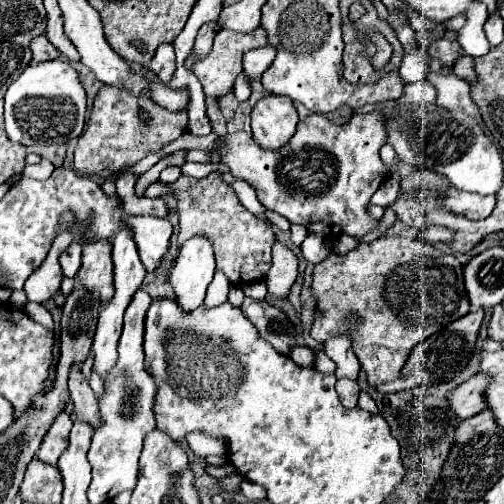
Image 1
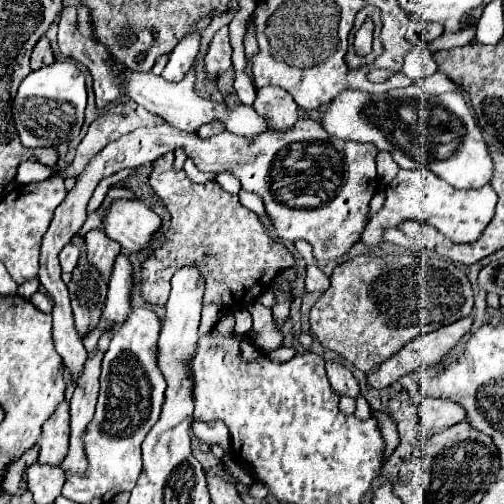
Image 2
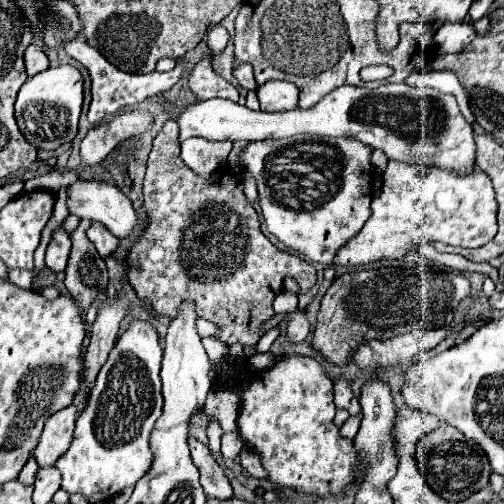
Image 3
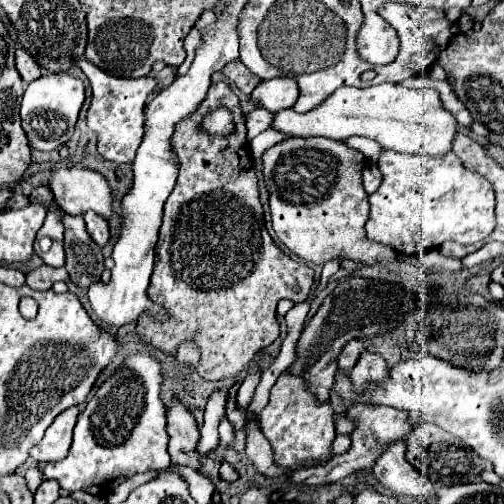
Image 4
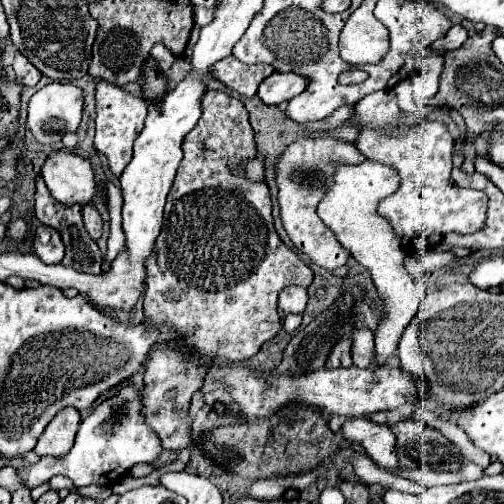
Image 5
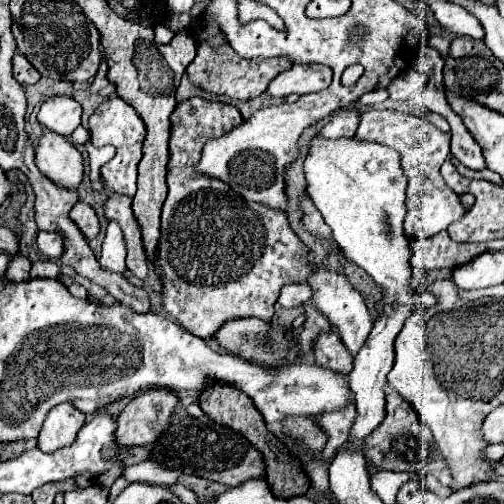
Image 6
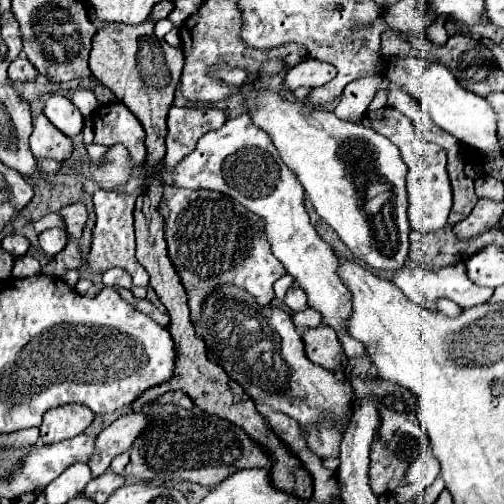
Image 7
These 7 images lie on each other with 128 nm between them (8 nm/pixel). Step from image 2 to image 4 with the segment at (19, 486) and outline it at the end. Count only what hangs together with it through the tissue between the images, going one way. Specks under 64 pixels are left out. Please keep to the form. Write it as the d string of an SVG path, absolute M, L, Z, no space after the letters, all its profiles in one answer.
M32 464L32 466L26 470L24 478L26 478L26 482L28 482L28 488L30 488L32 492L36 492L36 488L38 488L40 482L42 482L42 472L40 472L40 468L36 468L36 464Z

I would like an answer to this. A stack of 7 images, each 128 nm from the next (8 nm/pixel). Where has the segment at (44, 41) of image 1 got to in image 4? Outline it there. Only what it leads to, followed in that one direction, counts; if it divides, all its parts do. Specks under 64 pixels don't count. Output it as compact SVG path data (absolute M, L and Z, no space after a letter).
M24 48L16 50L16 68L26 84L42 76L40 66L36 66L36 60L32 60L32 56L28 56L28 52L24 52Z

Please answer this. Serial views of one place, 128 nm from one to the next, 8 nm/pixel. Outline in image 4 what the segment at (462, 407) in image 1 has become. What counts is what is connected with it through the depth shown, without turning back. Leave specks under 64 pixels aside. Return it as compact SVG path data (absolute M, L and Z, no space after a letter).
M348 408L346 418L354 424L354 432L350 434L350 438L352 438L350 450L334 456L326 466L302 468L300 472L294 472L290 476L292 482L296 482L296 484L304 482L304 484L312 484L312 486L332 484L332 482L338 482L338 480L350 476L358 468L372 468L372 464L376 462L376 456L380 456L380 448L384 448L384 444L390 444L392 440L406 440L408 432L412 432L412 428L418 426L418 424L410 422L410 416L406 412L400 412L394 408Z

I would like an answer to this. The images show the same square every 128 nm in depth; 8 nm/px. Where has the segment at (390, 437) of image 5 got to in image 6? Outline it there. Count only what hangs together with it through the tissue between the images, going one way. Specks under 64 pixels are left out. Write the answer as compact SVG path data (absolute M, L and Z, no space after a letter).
M348 406L338 412L326 412L322 416L316 416L318 424L328 432L330 440L324 448L324 456L334 456L336 448L348 442L348 432L352 430L352 420L356 420L356 408Z

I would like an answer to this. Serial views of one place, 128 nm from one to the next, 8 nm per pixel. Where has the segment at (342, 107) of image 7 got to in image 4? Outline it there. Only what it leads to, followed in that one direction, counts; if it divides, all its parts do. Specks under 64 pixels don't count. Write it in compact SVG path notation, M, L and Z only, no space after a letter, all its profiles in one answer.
M288 138L284 142L274 144L262 156L262 174L266 182L266 190L270 194L270 216L272 228L280 242L294 252L298 258L324 264L330 258L356 258L368 264L376 260L392 260L396 252L386 246L376 246L364 238L364 224L368 220L368 194L364 192L360 170L364 170L366 158L362 152L352 150L344 142L328 140L328 138Z

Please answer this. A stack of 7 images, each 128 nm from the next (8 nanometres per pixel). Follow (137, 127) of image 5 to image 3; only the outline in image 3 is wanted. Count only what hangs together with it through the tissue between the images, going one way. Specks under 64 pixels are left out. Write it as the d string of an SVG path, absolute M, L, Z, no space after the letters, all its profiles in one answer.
M78 34L76 38L72 38L72 42L68 42L64 46L66 54L74 60L78 60L92 76L92 104L90 104L90 112L88 112L88 120L90 124L98 124L100 120L104 120L104 116L118 112L120 108L138 104L146 98L152 98L156 94L160 94L160 90L170 90L182 76L182 72L186 70L186 58L180 56L176 58L176 66L170 72L150 72L150 74L128 74L118 70L114 64L110 64L96 48L92 48L86 38L82 34Z

